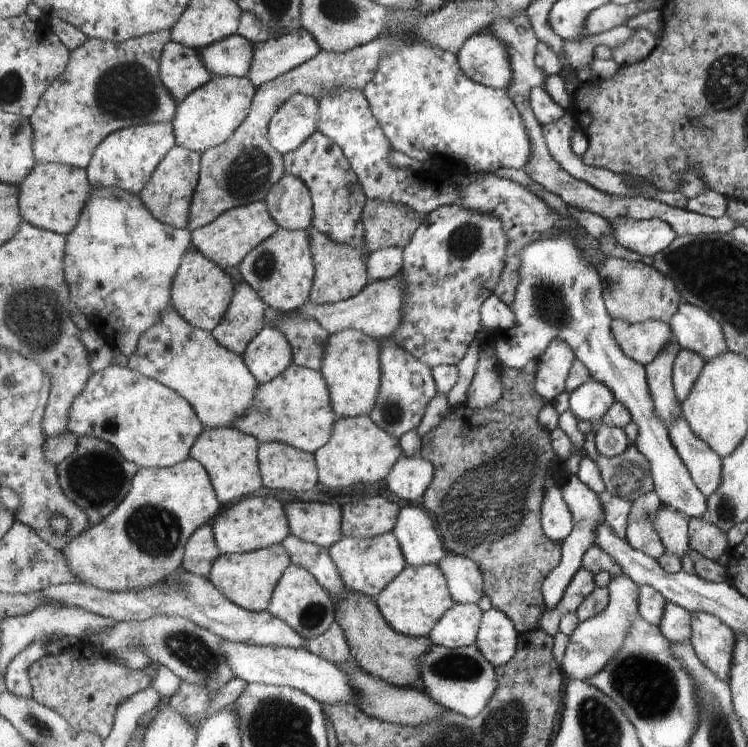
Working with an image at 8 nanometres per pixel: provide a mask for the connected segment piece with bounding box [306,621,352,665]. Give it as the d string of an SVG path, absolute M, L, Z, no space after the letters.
M337 621L327 632L308 641L306 648L336 665L352 659L352 648L349 646L344 629Z

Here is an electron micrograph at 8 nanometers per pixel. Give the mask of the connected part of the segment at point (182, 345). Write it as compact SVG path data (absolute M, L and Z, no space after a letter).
M171 305L162 312L160 319L140 336L136 351L128 359L128 367L145 373L180 393L196 409L205 428L209 429L233 427L237 419L253 410L259 388L256 376L253 376L248 365L244 363L244 357L222 345L212 332L189 324Z

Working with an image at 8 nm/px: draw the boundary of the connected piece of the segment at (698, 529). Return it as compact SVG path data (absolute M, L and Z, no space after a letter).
M702 518L687 519L688 548L709 560L722 561L728 551L726 533Z

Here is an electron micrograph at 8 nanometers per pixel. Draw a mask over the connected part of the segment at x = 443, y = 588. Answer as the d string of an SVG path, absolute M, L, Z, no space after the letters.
M439 565L405 567L392 583L375 599L385 620L397 632L408 637L428 637L433 627L457 603L451 596L448 580Z

